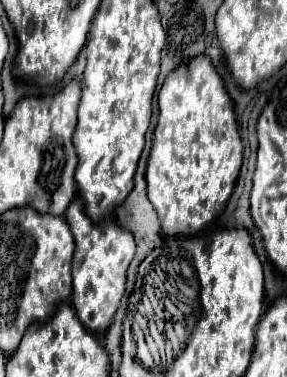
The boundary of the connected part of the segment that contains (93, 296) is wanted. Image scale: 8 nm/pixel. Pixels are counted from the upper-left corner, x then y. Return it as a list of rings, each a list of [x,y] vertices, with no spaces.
[[[75,199],[65,211],[67,223],[75,237],[75,255],[71,263],[73,271],[73,307],[77,317],[83,321],[83,327],[89,333],[105,333],[113,321],[115,311],[121,305],[125,293],[125,275],[127,267],[135,255],[135,239],[131,233],[121,229],[115,221],[93,223],[83,213],[81,199]]]

